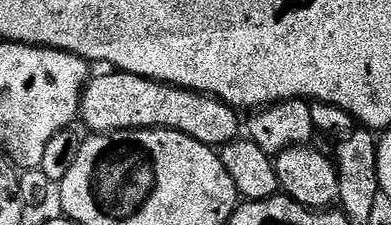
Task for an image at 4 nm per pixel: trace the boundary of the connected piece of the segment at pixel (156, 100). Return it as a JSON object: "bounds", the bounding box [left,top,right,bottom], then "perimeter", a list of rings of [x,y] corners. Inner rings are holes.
{"bounds":[79,70,238,146],"perimeter":[[[109,70],[106,73],[106,76],[94,75],[81,93],[79,120],[89,127],[90,133],[130,132],[133,128],[170,128],[198,137],[210,146],[224,146],[238,139],[238,113],[228,104],[130,72]]]}

